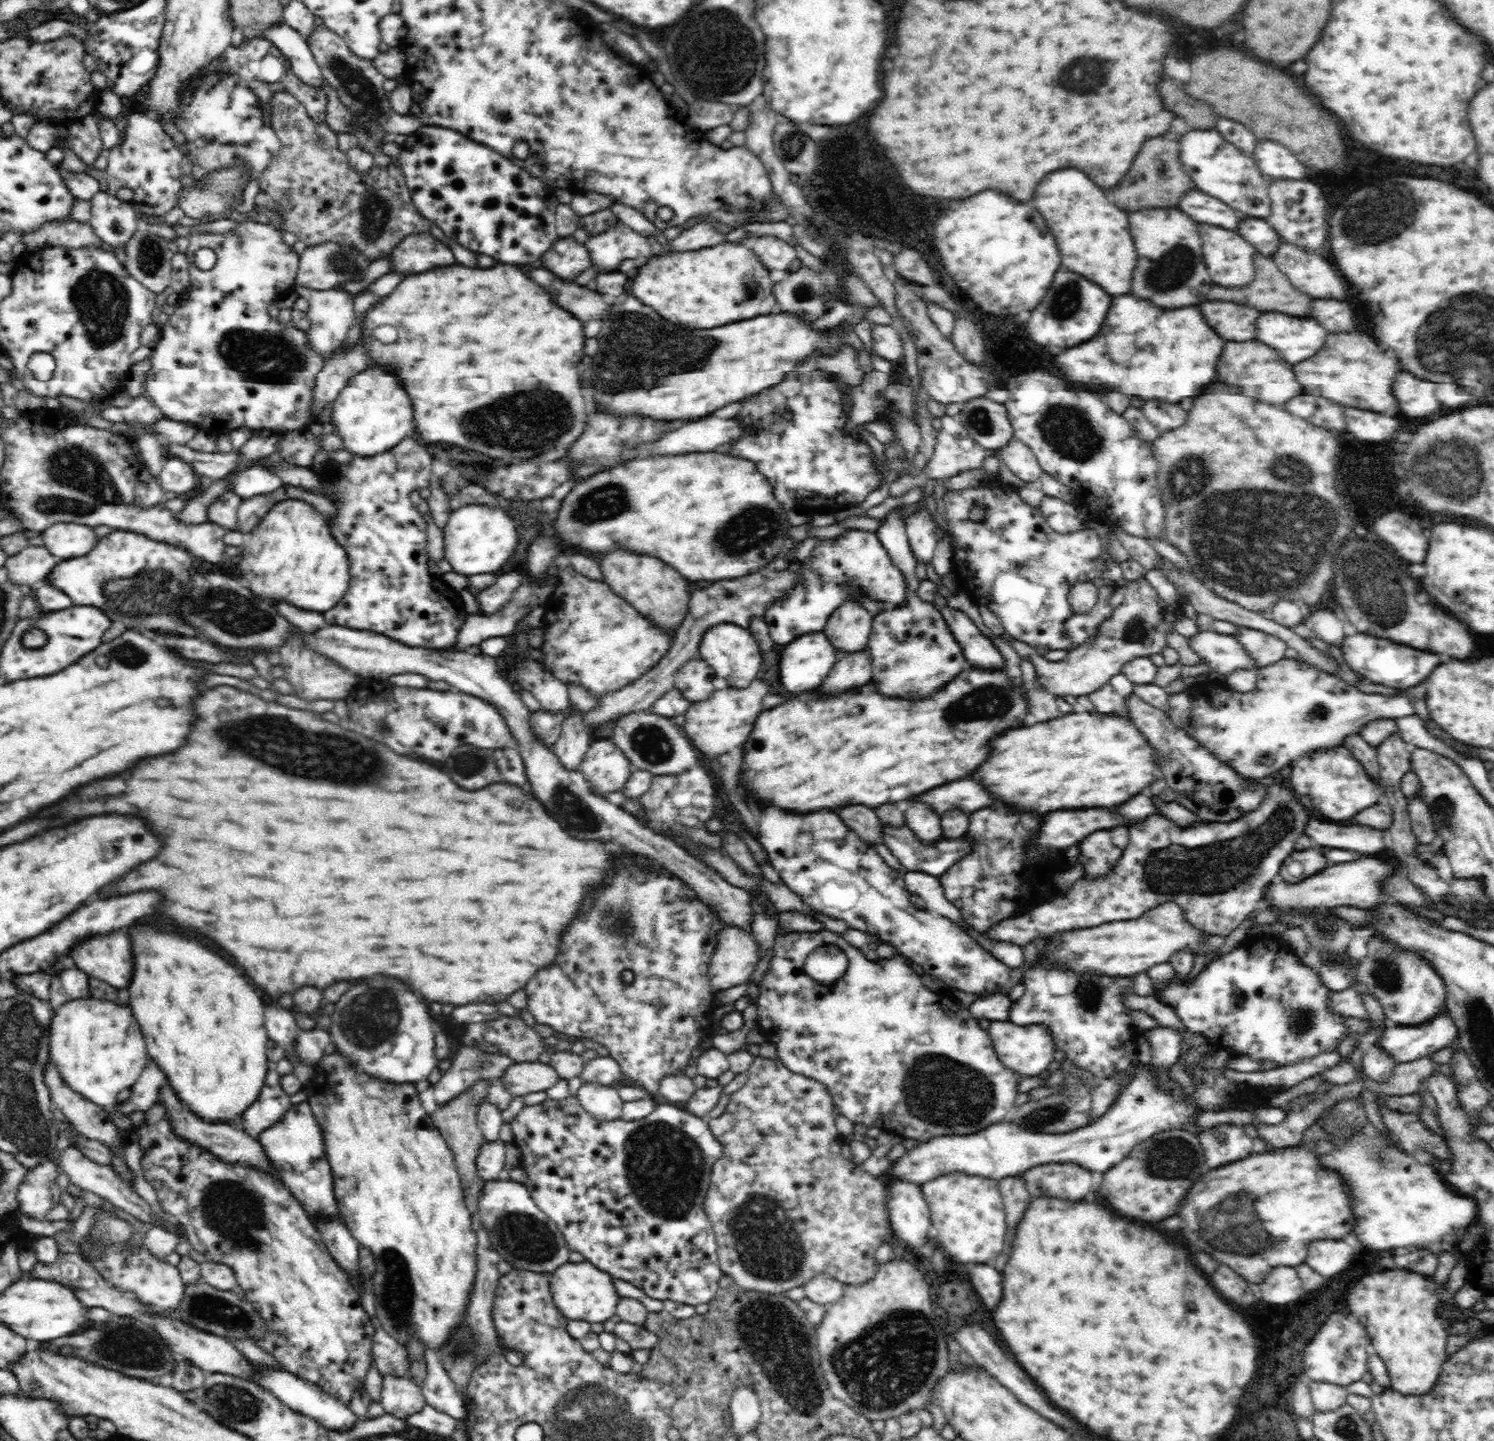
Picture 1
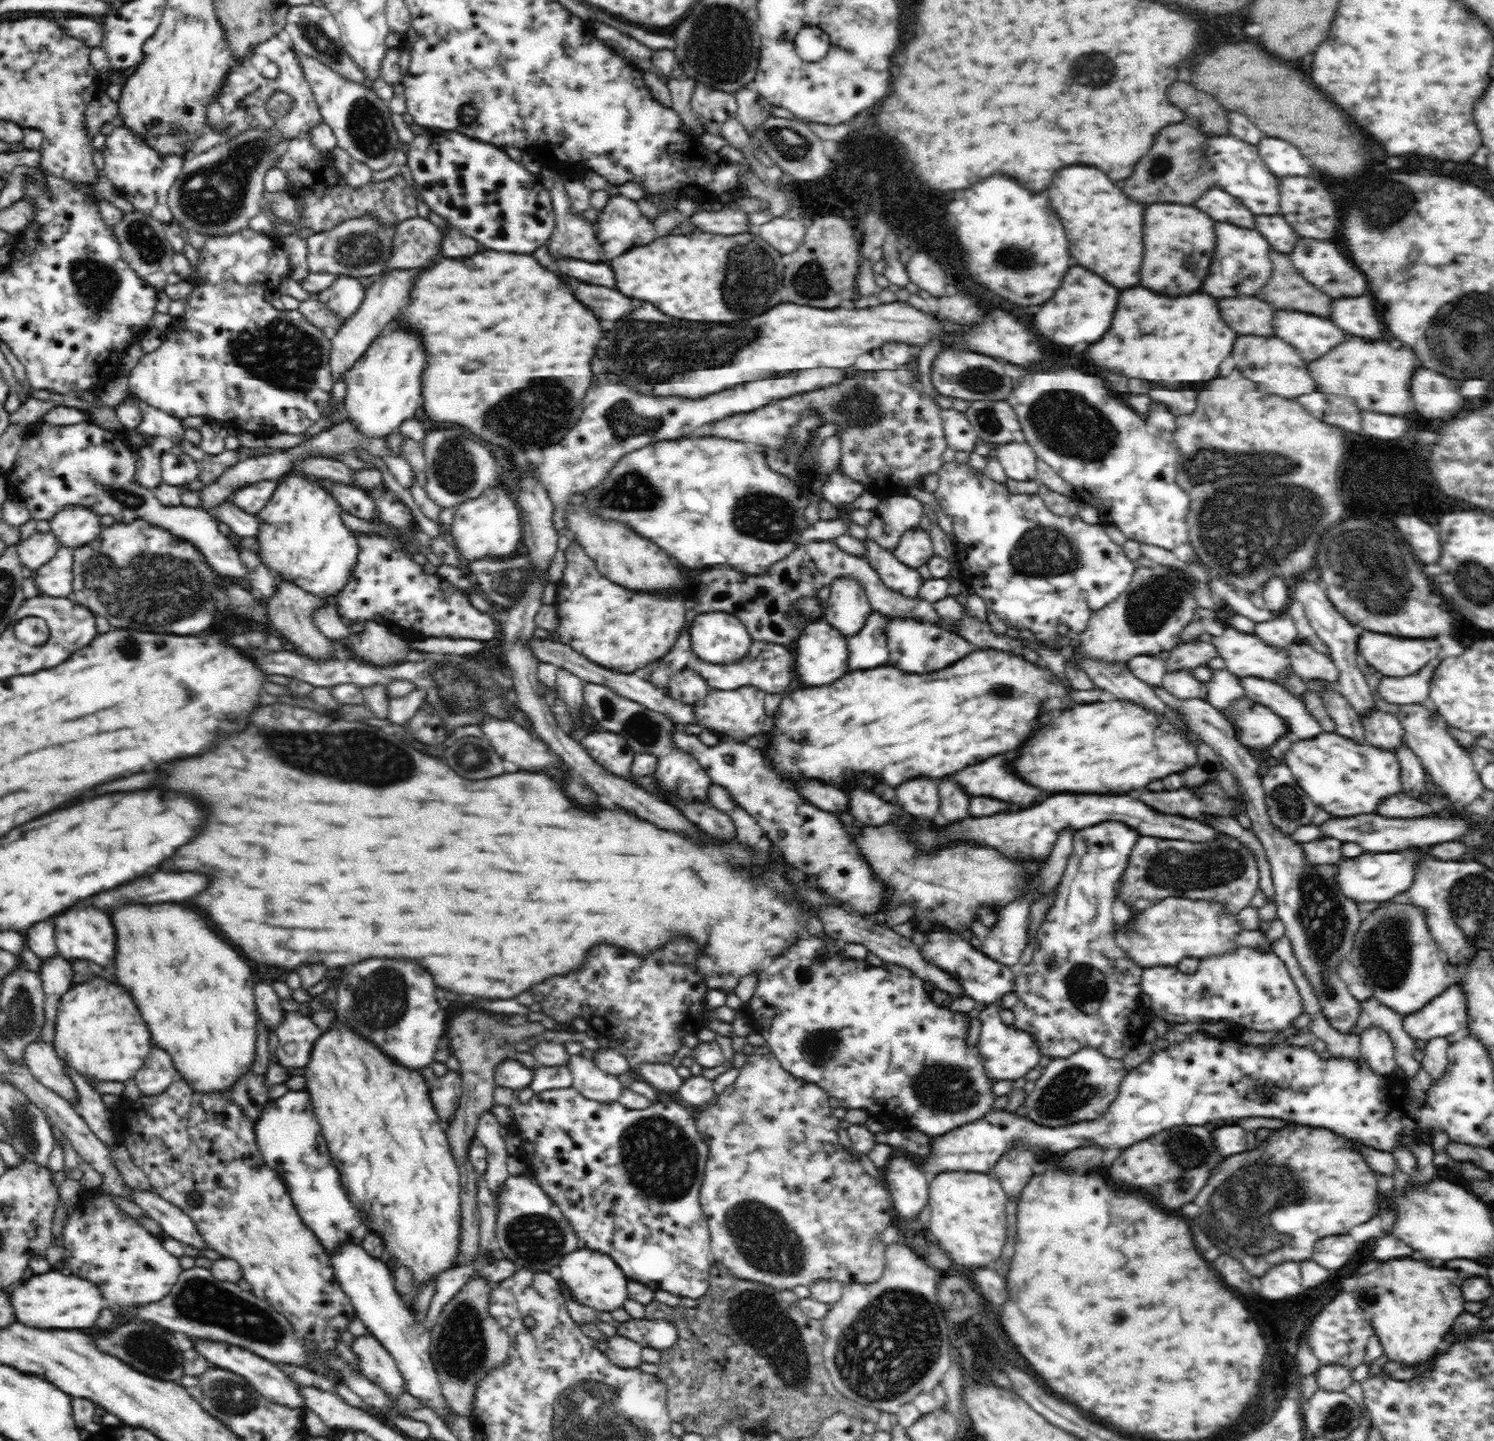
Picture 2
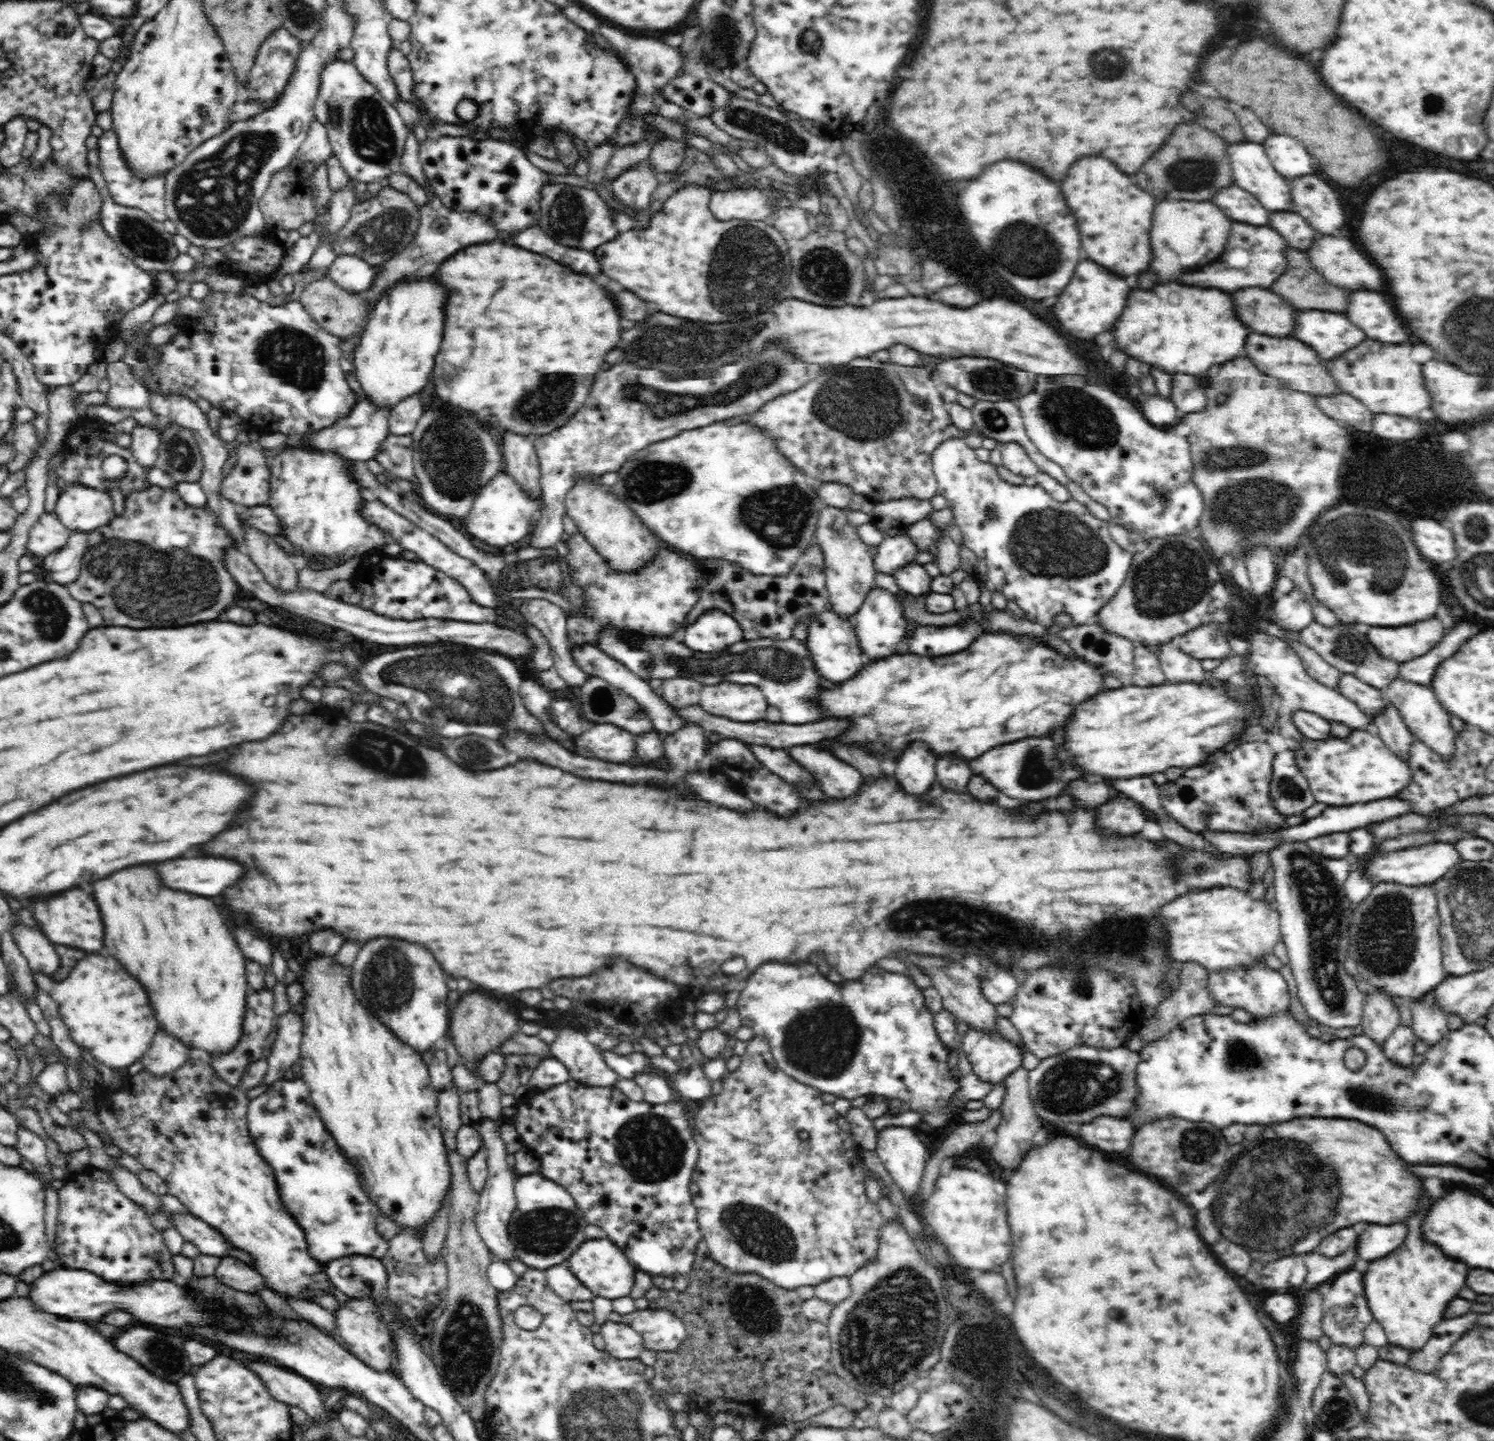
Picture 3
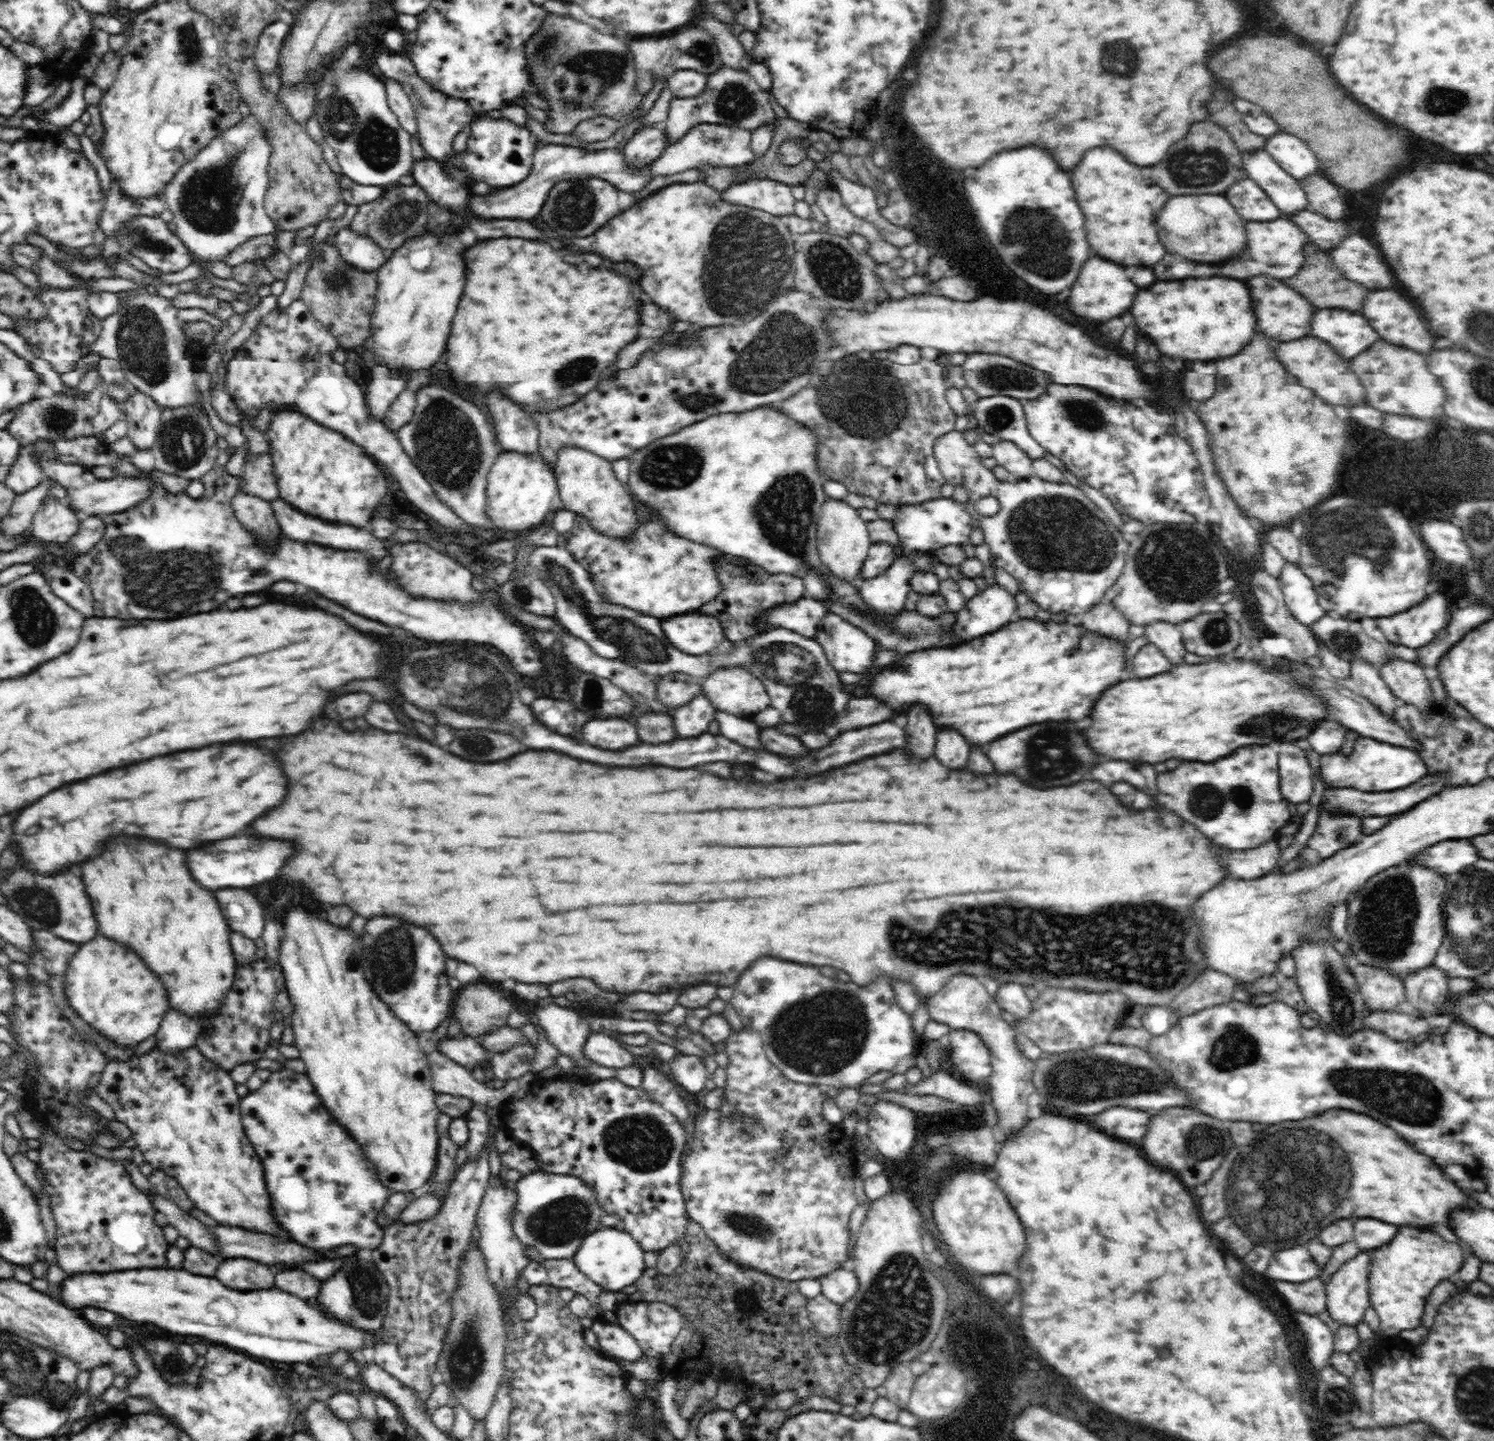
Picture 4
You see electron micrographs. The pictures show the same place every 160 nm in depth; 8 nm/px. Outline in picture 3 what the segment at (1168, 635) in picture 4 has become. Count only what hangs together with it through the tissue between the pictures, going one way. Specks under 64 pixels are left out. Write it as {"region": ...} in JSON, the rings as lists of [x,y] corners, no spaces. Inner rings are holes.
{"region":[[[1174,641],[1160,646],[1159,661],[1165,680],[1172,684],[1188,682],[1202,682],[1209,680],[1210,675],[1203,670],[1199,660],[1180,651]]]}

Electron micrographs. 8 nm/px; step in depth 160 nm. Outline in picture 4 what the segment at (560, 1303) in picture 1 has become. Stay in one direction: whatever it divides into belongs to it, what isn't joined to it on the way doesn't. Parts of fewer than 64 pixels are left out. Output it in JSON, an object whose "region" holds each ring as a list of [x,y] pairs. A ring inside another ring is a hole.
{"region":[[[602,1228],[588,1234],[580,1244],[580,1248],[571,1260],[593,1283],[598,1284],[604,1291],[618,1293],[626,1286],[632,1286],[643,1278],[644,1251],[639,1241],[622,1228]]]}

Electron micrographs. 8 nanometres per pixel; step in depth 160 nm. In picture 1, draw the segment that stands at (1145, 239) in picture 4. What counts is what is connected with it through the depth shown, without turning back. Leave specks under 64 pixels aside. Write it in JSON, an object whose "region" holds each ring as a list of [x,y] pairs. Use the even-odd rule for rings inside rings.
{"region":[[[1058,170],[1048,174],[1042,182],[1040,188],[1036,188],[1034,196],[1036,210],[1044,216],[1048,228],[1052,228],[1060,254],[1062,254],[1062,264],[1070,272],[1082,274],[1084,278],[1092,280],[1094,284],[1100,284],[1108,294],[1124,294],[1130,292],[1130,282],[1132,282],[1132,270],[1136,266],[1136,248],[1128,230],[1128,214],[1118,210],[1114,204],[1108,202],[1108,196],[1102,188],[1098,188],[1084,172],[1080,170]]]}

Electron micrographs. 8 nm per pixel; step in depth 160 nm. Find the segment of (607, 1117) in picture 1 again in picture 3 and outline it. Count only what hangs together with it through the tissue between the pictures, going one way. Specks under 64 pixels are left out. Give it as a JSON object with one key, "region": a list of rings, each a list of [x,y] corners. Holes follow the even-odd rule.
{"region":[[[560,1028],[554,1044],[549,1043],[551,1056],[570,1071],[570,1078],[589,1088],[614,1088],[621,1076],[606,1064],[602,1053],[586,1040],[586,1034],[574,1028]]]}

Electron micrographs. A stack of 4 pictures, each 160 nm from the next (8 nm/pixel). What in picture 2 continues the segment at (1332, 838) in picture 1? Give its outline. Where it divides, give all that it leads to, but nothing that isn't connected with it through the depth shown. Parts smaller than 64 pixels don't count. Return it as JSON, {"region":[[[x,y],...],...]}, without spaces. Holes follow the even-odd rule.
{"region":[[[1362,814],[1362,816],[1352,816],[1352,818],[1331,817],[1328,822],[1318,824],[1316,827],[1320,831],[1320,836],[1332,836],[1342,842],[1358,842],[1364,852],[1396,852],[1408,849],[1410,846],[1426,847],[1432,844],[1458,841],[1460,836],[1466,834],[1468,823],[1466,819],[1449,817],[1436,820],[1432,817],[1418,817],[1413,819],[1386,820],[1378,814]]]}

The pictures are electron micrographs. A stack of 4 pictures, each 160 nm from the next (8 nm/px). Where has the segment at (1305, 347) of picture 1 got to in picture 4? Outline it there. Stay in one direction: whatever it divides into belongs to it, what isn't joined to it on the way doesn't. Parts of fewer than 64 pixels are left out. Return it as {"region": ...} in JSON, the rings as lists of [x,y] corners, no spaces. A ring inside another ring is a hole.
{"region":[[[1338,308],[1318,310],[1310,334],[1332,344],[1331,348],[1345,360],[1362,354],[1380,340],[1378,332],[1370,328],[1364,316]]]}

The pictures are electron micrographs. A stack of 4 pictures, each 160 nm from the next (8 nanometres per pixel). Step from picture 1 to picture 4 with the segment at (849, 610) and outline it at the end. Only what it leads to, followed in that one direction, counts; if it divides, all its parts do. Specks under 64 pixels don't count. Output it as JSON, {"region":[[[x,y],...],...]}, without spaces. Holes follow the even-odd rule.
{"region":[[[827,499],[820,512],[816,540],[820,560],[832,575],[861,585],[861,568],[873,543],[868,536],[870,534],[866,529],[866,521],[858,516],[857,510],[850,508],[846,502]]]}

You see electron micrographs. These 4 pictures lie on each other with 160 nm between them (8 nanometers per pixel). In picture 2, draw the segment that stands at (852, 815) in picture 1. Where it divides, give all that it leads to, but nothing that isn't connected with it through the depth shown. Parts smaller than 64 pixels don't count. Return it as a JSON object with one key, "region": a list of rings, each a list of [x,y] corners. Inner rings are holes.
{"region":[[[816,780],[812,782],[802,782],[800,786],[796,786],[796,790],[808,798],[808,802],[812,802],[814,806],[818,806],[820,810],[828,810],[828,812],[846,812],[848,810],[848,796],[844,792],[840,792],[834,786],[826,786],[820,784]]]}

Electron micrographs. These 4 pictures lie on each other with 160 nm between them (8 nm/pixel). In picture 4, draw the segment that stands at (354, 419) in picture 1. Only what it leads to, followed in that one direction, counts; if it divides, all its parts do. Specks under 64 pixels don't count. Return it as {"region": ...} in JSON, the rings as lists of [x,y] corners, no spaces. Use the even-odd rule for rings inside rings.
{"region":[[[426,234],[422,238],[407,240],[394,251],[394,256],[378,270],[375,310],[371,316],[371,336],[363,345],[374,355],[375,364],[398,371],[400,375],[408,371],[408,378],[414,371],[430,369],[444,357],[447,340],[450,338],[450,324],[454,320],[458,302],[464,290],[466,262],[458,258],[458,254],[466,254],[466,246],[458,240],[458,234],[452,236],[432,236]]]}

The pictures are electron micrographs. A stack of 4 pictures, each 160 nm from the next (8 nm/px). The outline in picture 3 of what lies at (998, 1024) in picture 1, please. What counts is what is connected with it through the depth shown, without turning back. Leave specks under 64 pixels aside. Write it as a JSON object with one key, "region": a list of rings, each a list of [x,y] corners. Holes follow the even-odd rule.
{"region":[[[971,1028],[961,1039],[961,1048],[967,1054],[975,1075],[990,1085],[1002,1083],[1016,1069],[1023,1067],[1023,1049],[1006,1040],[997,1030]]]}

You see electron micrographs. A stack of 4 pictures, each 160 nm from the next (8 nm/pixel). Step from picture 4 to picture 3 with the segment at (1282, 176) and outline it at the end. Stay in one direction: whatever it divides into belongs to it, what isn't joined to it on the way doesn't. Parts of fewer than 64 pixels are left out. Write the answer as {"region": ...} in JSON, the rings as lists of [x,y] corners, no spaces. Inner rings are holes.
{"region":[[[1248,140],[1227,144],[1227,157],[1231,161],[1232,184],[1239,185],[1240,189],[1251,193],[1269,212],[1292,211],[1291,183],[1272,166],[1267,153],[1261,143]]]}

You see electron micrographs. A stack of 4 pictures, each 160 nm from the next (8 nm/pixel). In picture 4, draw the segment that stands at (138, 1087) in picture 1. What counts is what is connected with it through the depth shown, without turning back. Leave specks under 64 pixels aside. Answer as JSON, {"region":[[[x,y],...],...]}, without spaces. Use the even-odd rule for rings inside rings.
{"region":[[[178,1011],[167,1012],[155,1034],[156,1046],[160,1052],[176,1055],[195,1046],[201,1031],[196,1018],[186,1017]]]}

